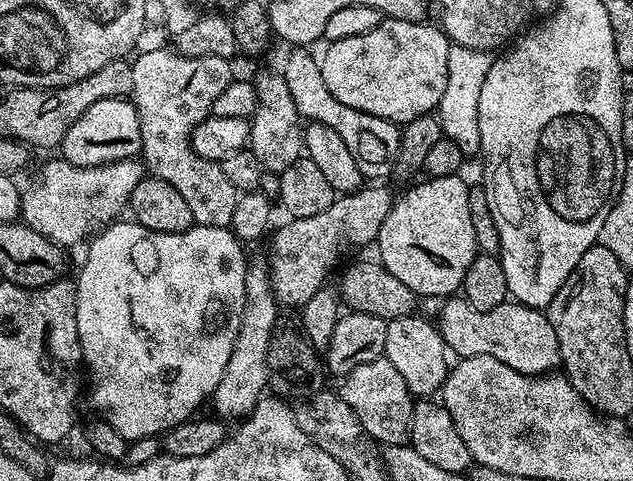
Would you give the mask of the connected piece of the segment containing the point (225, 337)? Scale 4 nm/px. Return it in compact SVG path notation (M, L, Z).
M119 219L101 229L98 237L95 235L89 241L90 249L86 252L86 261L76 275L78 289L78 305L76 306L76 326L78 337L82 343L82 358L88 369L88 384L94 387L94 404L98 407L97 415L116 426L120 434L124 434L127 442L142 439L145 436L161 437L178 424L191 419L202 403L209 401L214 395L220 378L224 378L224 366L228 366L228 358L232 358L232 346L236 334L240 330L240 318L244 310L244 282L248 259L242 253L244 244L230 228L217 228L195 224L186 232L157 232L148 230L129 219Z

